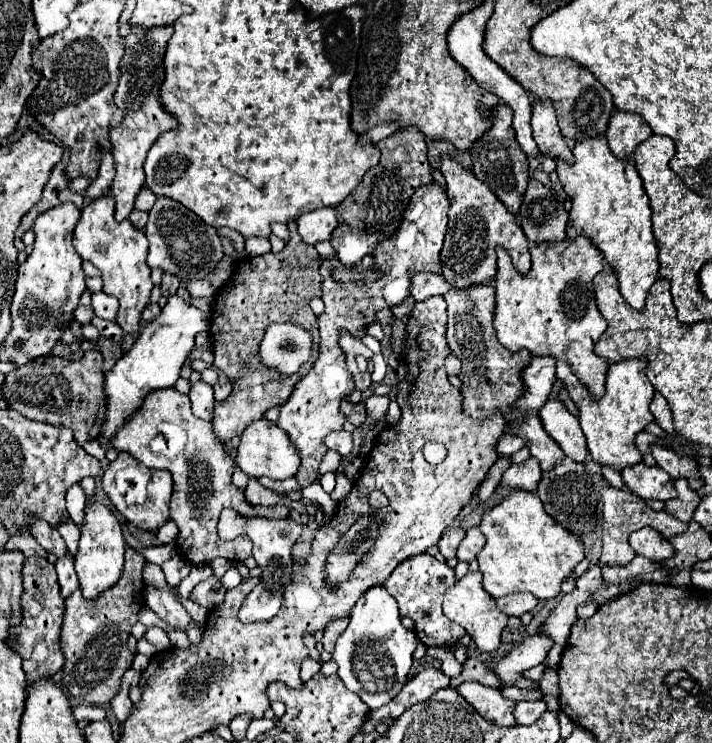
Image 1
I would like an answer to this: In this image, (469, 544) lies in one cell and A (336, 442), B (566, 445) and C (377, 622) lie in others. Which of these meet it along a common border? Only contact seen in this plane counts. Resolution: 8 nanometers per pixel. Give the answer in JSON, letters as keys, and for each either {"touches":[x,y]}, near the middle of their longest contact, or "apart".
{"A":"apart","B":"apart","C":"apart"}

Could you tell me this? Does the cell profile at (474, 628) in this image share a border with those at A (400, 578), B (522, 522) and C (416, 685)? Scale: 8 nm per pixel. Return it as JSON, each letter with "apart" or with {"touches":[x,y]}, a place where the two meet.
{"A":{"touches":[445,614]},"B":{"touches":[483,587]},"C":"apart"}

